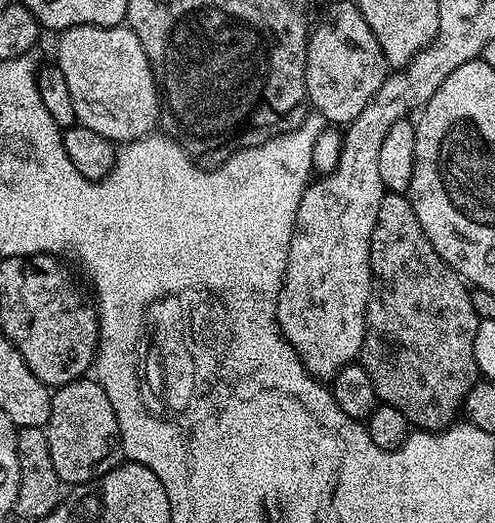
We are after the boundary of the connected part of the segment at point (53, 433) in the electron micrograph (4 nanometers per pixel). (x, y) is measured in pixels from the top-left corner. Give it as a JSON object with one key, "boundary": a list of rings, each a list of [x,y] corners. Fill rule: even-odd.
{"boundary":[[[81,378],[52,392],[52,410],[46,425],[50,442],[50,458],[54,461],[54,470],[58,473],[61,485],[88,484],[100,480],[110,470],[114,470],[125,459],[118,418],[106,390],[102,390],[100,381],[95,378]]]}

